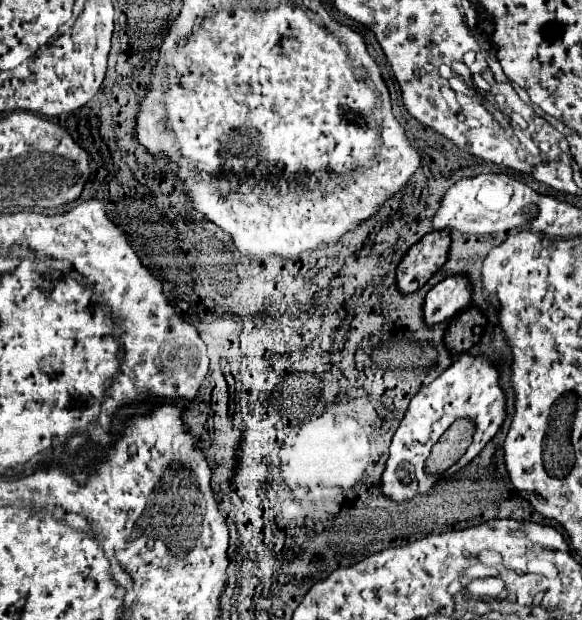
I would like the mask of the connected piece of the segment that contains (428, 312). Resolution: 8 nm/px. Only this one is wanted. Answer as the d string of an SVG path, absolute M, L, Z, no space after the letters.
M446 277L432 287L424 299L424 323L428 327L456 317L470 305L470 285L466 277Z

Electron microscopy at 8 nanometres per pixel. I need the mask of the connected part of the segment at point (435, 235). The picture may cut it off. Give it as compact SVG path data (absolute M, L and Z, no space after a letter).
M432 231L408 249L398 265L396 281L412 283L410 293L418 291L446 261L450 247L448 231Z

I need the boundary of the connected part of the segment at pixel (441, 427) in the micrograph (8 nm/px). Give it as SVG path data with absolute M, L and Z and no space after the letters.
M472 355L458 357L438 379L422 387L412 397L408 411L398 431L394 433L390 445L390 459L382 473L380 493L394 503L404 503L418 495L428 493L438 483L438 477L424 473L424 459L430 455L432 445L444 435L444 431L458 419L470 419L474 423L474 437L468 451L450 469L450 473L456 473L458 469L466 467L482 451L482 447L496 435L504 417L506 417L504 393L500 389L498 373L492 367L492 363L486 357L472 357Z

